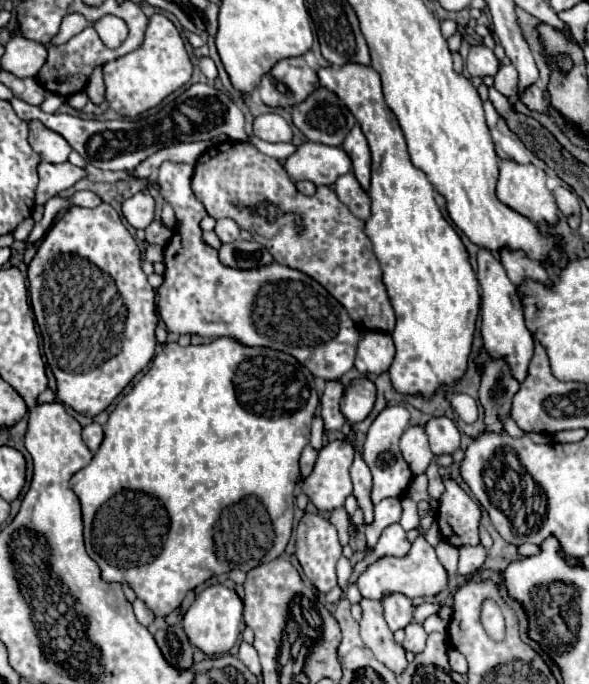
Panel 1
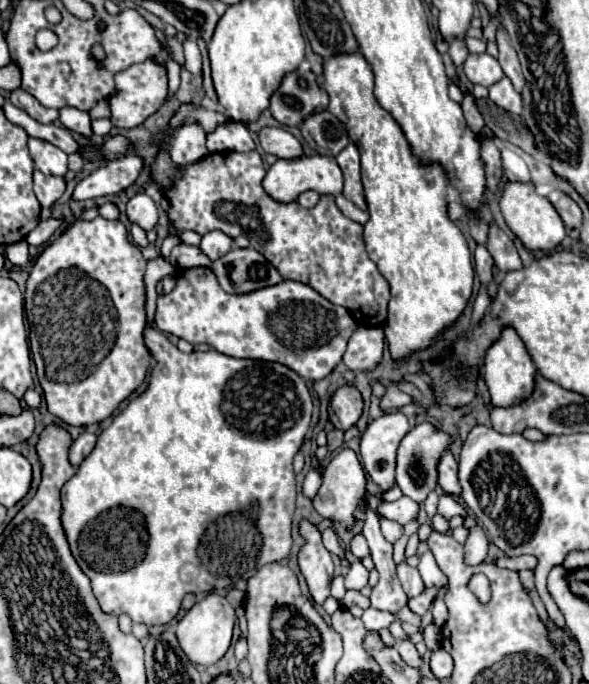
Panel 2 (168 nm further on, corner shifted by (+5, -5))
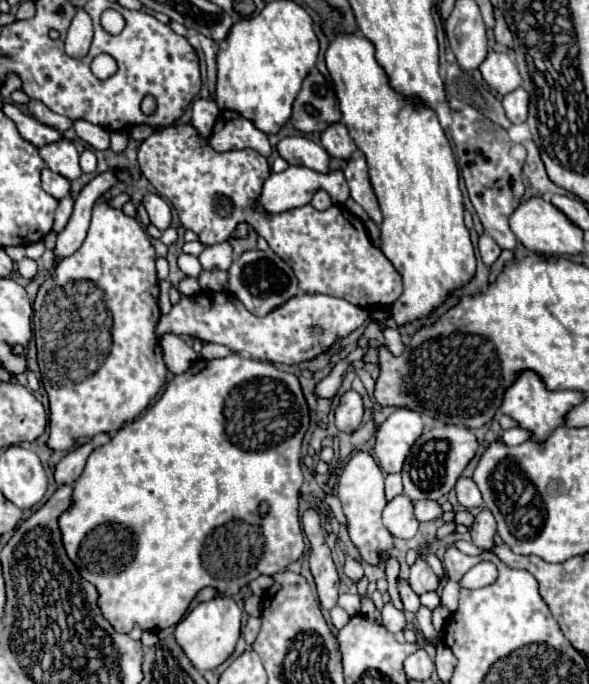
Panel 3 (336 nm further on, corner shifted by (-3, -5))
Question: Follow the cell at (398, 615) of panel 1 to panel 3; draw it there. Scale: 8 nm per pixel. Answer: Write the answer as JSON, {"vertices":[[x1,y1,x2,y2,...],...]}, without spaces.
{"vertices":[[398,579,398,593,400,593,400,599,402,599,402,603,404,603,404,609,416,613,418,607,420,607,420,599,418,599,418,595,412,591,412,587,408,585,406,579]]}

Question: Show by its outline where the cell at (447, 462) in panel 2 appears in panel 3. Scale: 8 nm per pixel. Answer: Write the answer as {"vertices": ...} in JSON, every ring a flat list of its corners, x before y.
{"vertices":[[458,477,454,489,456,489,458,501,460,501,464,507,468,507,468,509,472,509,472,507,482,507,482,495,480,495,480,491,478,491,478,487,476,487,476,483,474,483,472,479,468,479,468,477]]}

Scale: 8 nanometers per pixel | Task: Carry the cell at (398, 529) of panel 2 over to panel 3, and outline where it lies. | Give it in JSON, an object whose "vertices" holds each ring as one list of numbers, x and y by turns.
{"vertices":[[406,495,392,499,384,507,382,521,384,521,386,529,398,539,412,539,418,531,416,517,412,515,412,501]]}

